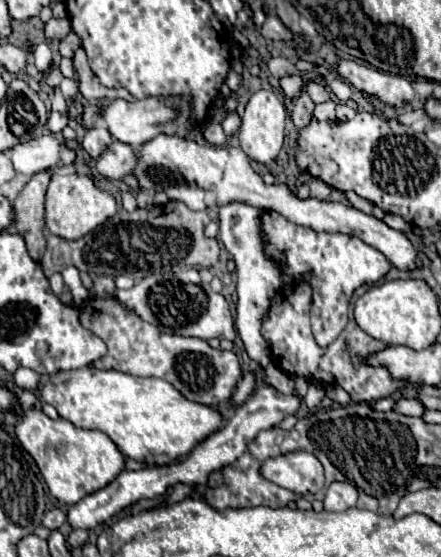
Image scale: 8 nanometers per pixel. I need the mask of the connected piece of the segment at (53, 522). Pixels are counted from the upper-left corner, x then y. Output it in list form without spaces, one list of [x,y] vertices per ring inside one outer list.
[[[51,508],[43,518],[43,526],[47,526],[49,530],[55,530],[55,528],[61,528],[65,520],[67,520],[67,514],[61,508]]]

